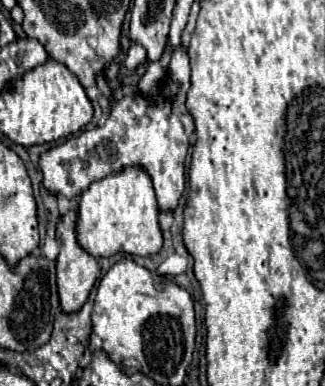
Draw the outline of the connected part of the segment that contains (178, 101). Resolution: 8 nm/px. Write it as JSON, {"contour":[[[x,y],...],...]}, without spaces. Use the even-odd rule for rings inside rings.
{"contour":[[[178,47],[172,53],[172,65],[168,67],[168,87],[164,87],[158,95],[144,95],[144,93],[132,93],[132,95],[122,95],[120,99],[116,99],[112,103],[112,111],[110,111],[110,119],[104,125],[98,125],[90,131],[80,131],[78,135],[72,135],[70,139],[66,139],[64,143],[58,143],[54,147],[50,147],[48,151],[44,151],[40,155],[40,169],[44,175],[44,187],[50,193],[62,193],[68,199],[78,197],[90,183],[102,179],[104,175],[112,175],[116,171],[120,171],[122,167],[128,165],[140,165],[144,167],[144,171],[152,177],[154,183],[154,191],[158,197],[158,207],[162,211],[168,209],[176,209],[184,187],[186,187],[186,155],[188,155],[188,147],[190,147],[190,135],[194,133],[194,117],[190,115],[188,107],[186,107],[186,93],[190,89],[190,65],[188,65],[188,53],[184,47]]]}

